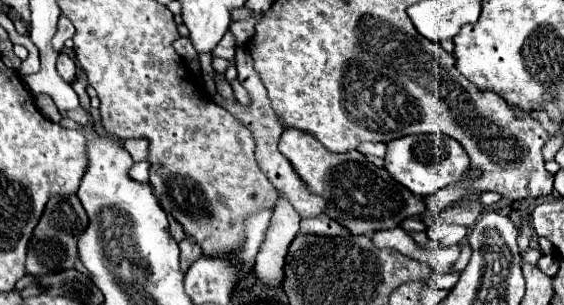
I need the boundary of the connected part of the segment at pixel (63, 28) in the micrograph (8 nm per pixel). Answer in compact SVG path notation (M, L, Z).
M60 17L60 23L58 23L58 31L54 35L54 49L56 51L62 51L64 49L64 43L68 39L74 37L74 25L70 23L68 17Z

